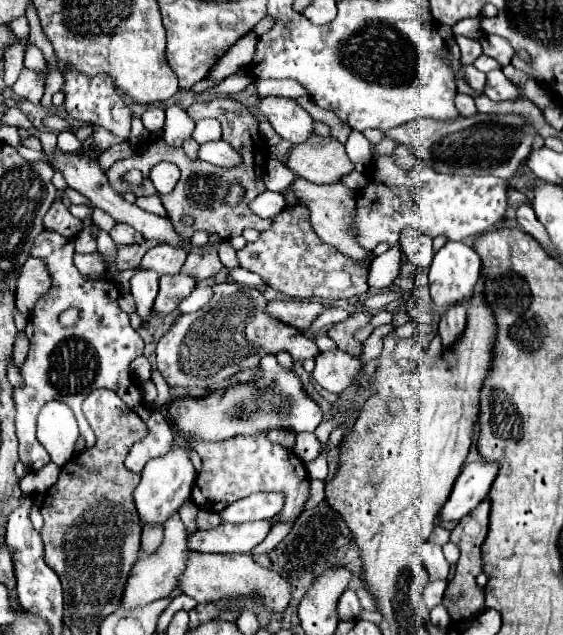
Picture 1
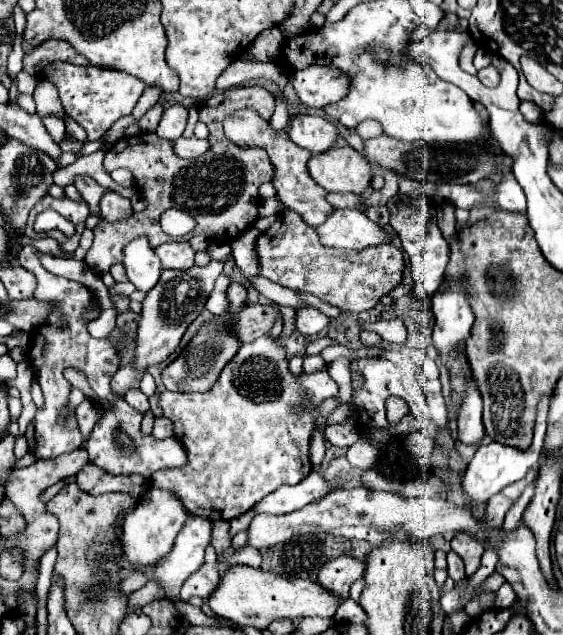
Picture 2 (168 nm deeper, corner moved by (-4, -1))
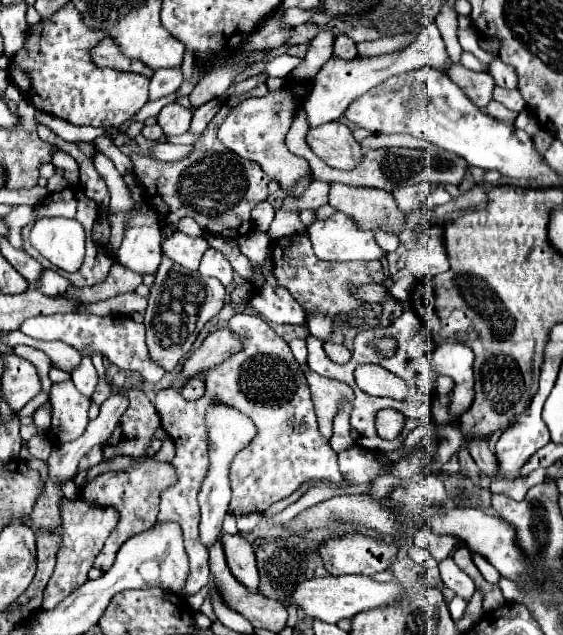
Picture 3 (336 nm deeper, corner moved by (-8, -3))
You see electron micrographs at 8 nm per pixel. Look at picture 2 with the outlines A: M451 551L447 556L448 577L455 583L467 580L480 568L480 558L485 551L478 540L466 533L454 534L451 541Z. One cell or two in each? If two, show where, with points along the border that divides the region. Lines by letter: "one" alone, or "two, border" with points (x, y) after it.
A: two, border (451, 549), (463, 562), (467, 577)

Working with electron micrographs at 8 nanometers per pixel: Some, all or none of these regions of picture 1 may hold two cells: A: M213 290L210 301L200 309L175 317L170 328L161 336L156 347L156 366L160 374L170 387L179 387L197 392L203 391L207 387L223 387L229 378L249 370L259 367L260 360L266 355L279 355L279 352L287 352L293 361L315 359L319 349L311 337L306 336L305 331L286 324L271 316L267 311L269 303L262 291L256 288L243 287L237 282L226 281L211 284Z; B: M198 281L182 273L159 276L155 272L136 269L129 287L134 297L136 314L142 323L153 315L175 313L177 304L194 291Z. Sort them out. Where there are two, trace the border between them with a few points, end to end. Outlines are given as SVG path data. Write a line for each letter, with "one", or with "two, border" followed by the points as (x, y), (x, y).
A: one
B: two, border (160, 276), (152, 309), (154, 313)

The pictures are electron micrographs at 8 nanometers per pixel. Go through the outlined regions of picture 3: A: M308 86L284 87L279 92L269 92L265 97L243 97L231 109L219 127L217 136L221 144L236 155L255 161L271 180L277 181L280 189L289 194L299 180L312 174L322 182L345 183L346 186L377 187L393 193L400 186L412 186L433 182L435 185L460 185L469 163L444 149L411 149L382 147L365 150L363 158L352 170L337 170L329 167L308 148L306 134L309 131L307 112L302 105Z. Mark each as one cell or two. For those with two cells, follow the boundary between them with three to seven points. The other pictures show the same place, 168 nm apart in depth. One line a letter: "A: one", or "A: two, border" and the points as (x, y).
A: two, border (301, 105), (292, 112), (292, 120), (284, 141), (292, 153), (306, 161), (311, 173)

